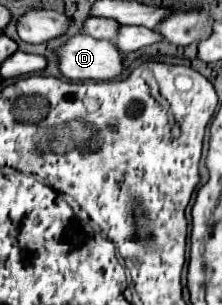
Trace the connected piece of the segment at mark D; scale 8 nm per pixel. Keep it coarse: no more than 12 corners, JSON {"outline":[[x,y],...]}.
{"outline":[[80,34],[58,48],[70,80],[112,80],[124,60],[110,40]]}

